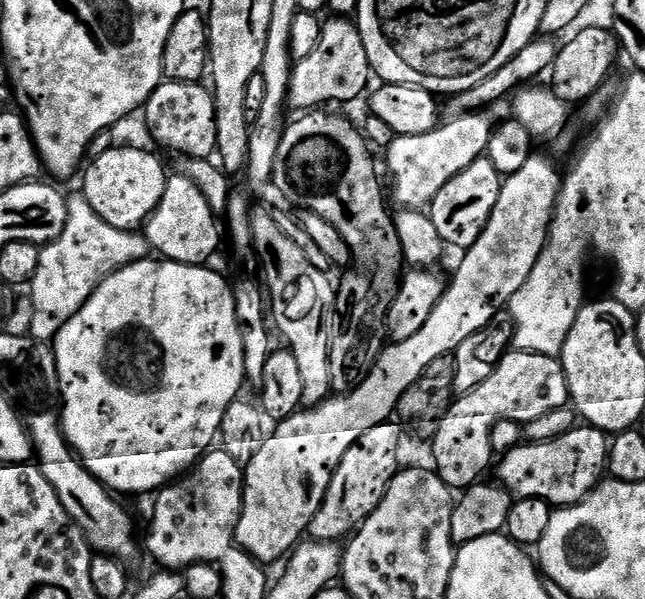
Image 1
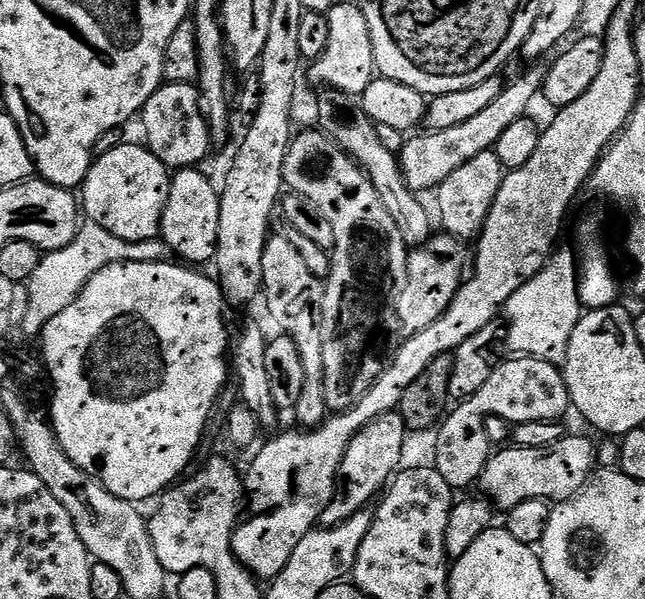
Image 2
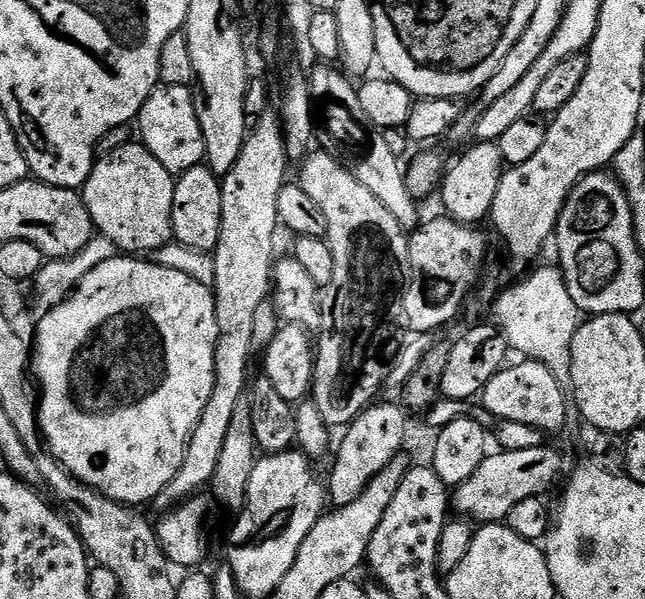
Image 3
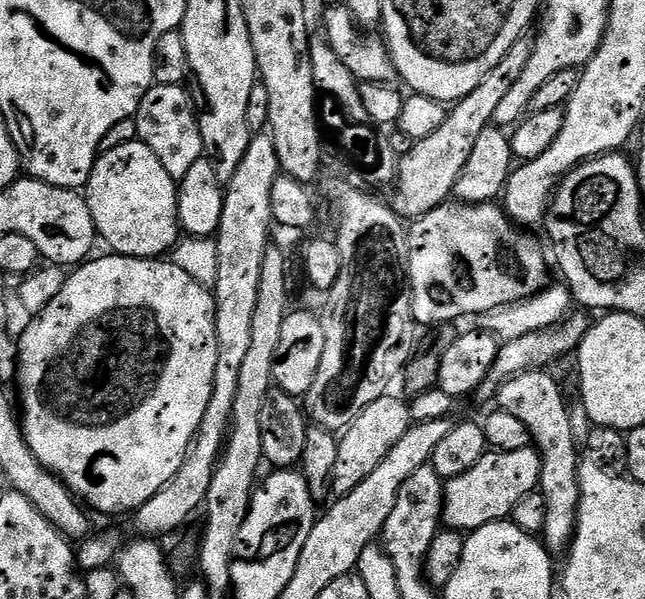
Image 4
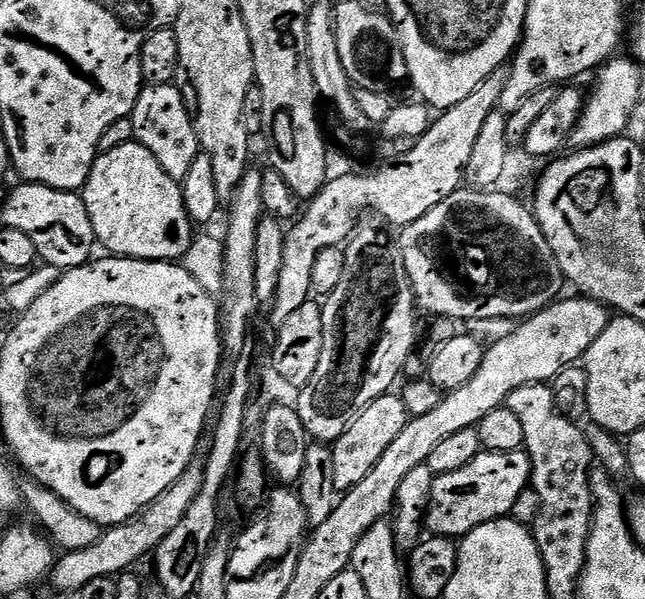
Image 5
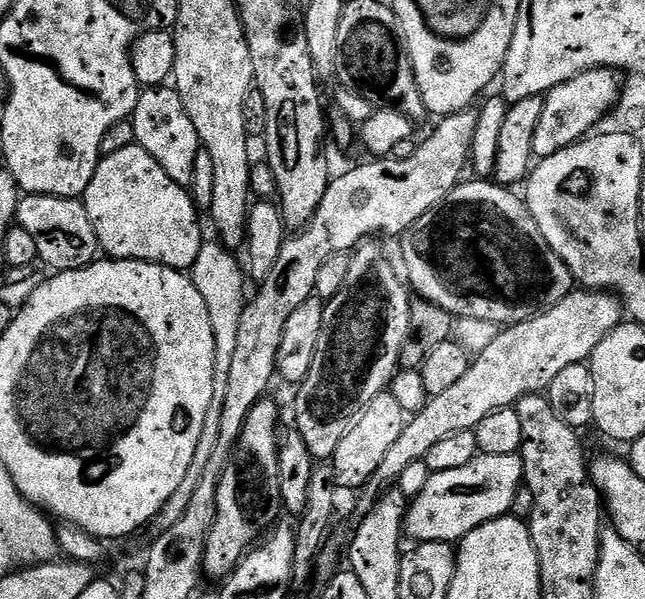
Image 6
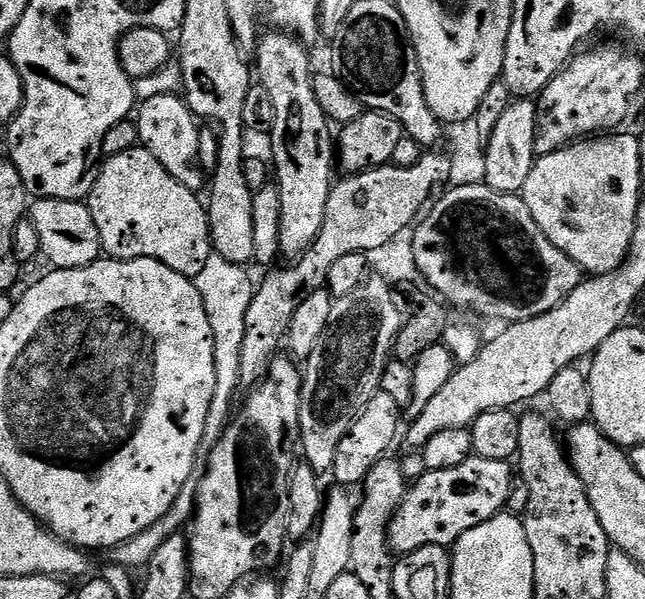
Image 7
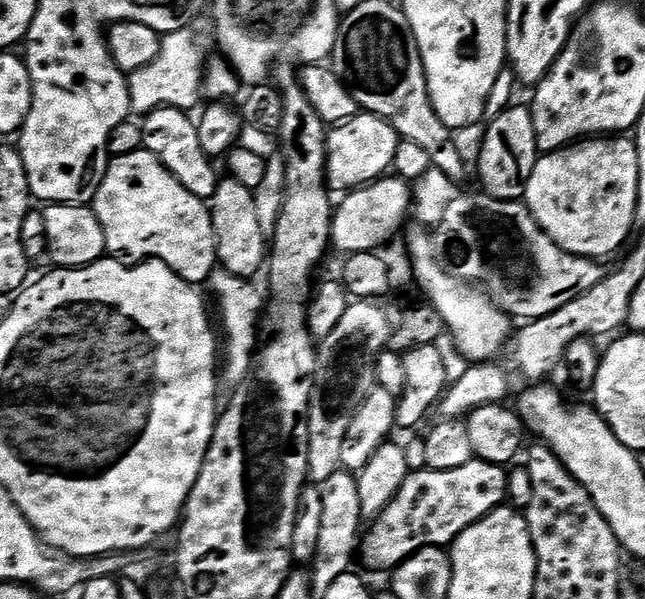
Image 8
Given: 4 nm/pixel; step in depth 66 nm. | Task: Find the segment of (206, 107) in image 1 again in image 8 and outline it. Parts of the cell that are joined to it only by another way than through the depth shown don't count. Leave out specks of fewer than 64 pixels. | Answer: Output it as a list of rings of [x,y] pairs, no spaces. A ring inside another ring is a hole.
[[[162,107],[154,109],[143,117],[144,126],[144,146],[143,151],[154,154],[190,194],[194,194],[198,199],[208,202],[211,201],[214,190],[218,190],[222,176],[216,173],[213,157],[202,150],[202,141],[198,139],[197,121],[192,120],[187,111],[180,108]]]

